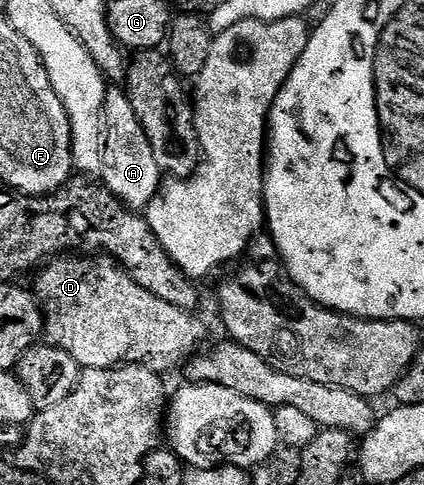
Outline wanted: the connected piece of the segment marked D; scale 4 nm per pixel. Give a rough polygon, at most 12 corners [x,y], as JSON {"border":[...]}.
{"border":[[101,253],[37,272],[44,339],[79,368],[167,373],[197,314]]}

